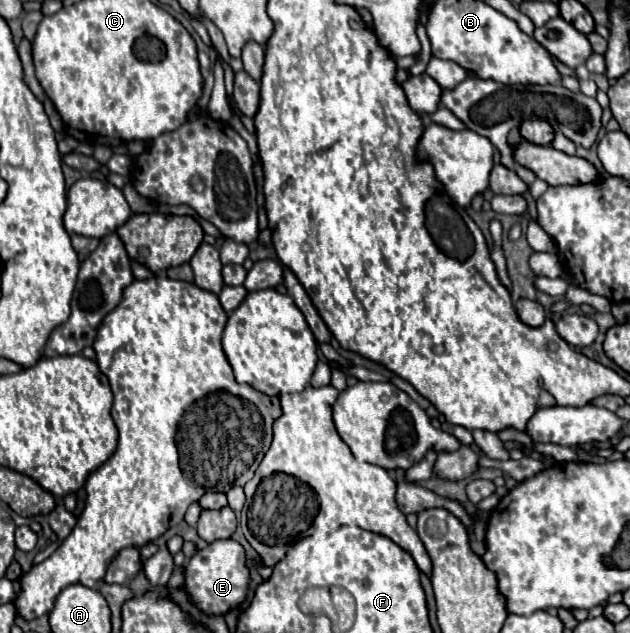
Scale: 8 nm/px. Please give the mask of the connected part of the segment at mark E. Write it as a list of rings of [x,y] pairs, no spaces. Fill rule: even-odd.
[[[233,538],[215,540],[207,548],[197,550],[193,558],[185,564],[185,582],[183,588],[189,594],[189,600],[205,616],[225,616],[229,610],[237,610],[249,594],[251,572],[245,558],[245,548]]]

